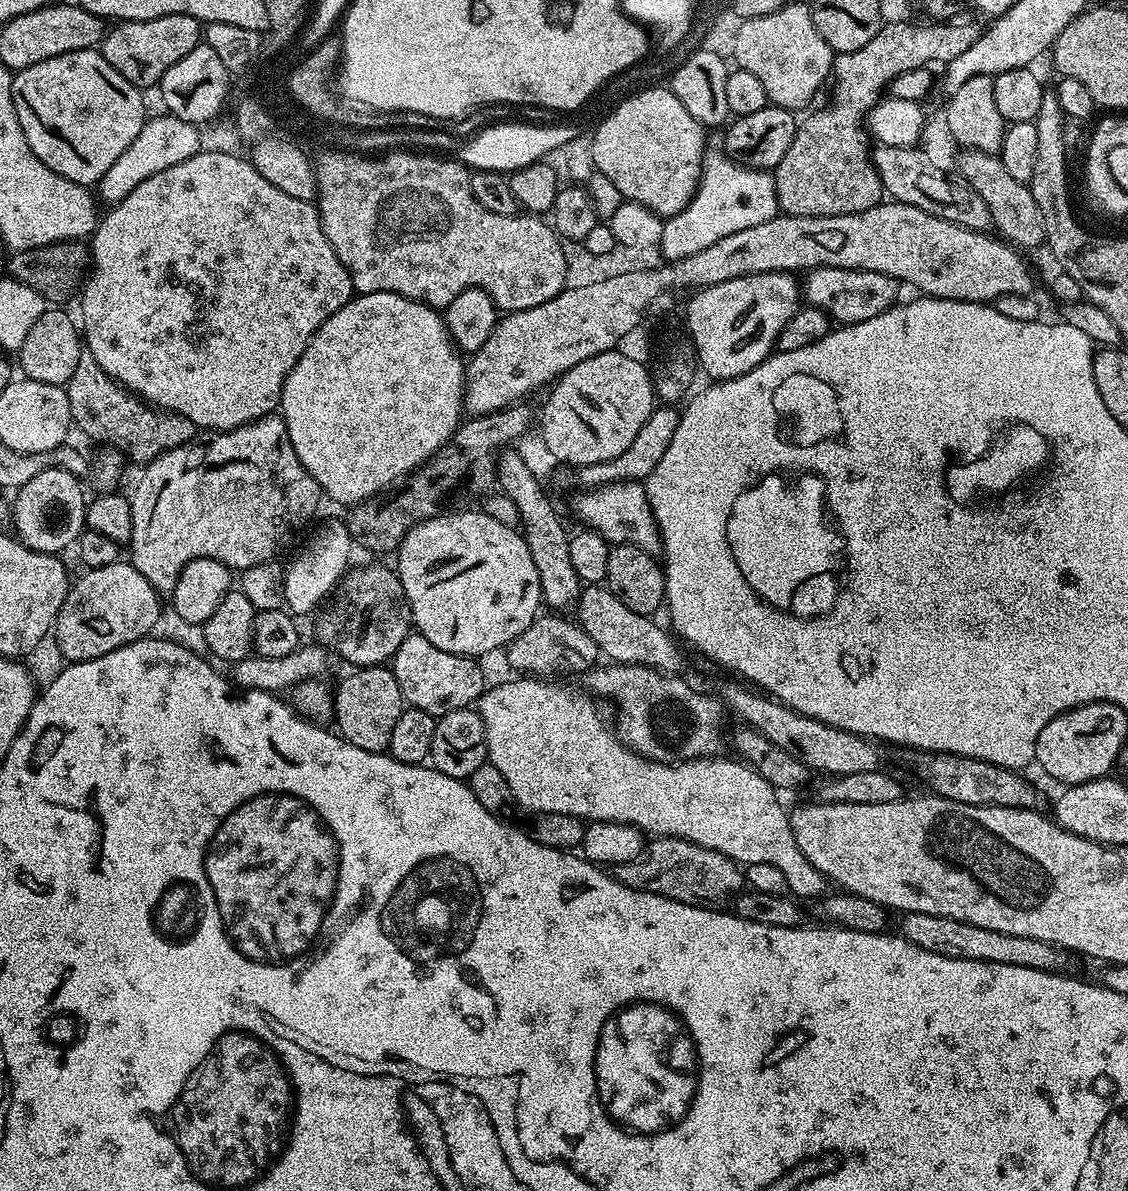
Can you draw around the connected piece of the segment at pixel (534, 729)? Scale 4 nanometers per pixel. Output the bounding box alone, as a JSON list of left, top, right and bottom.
[478,678,829,898]

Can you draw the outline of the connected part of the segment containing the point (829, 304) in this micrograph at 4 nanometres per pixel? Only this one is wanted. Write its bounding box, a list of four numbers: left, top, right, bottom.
[802,266,902,326]

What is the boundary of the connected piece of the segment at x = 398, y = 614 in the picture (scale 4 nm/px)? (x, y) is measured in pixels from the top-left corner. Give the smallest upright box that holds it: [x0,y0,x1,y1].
[319,562,410,668]

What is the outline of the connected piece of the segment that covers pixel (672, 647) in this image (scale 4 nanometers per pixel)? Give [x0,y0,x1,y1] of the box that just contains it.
[578,586,684,673]

